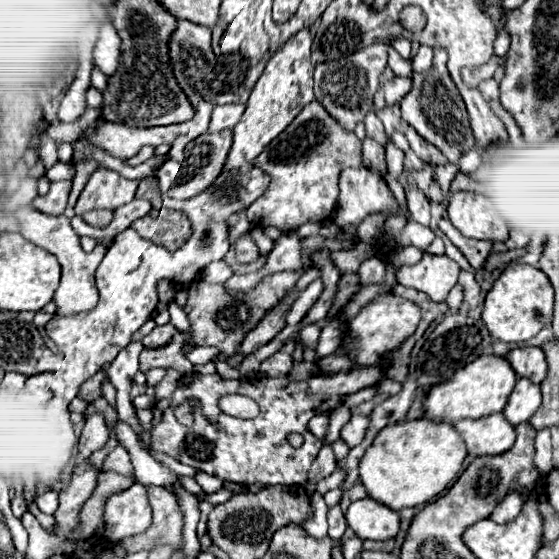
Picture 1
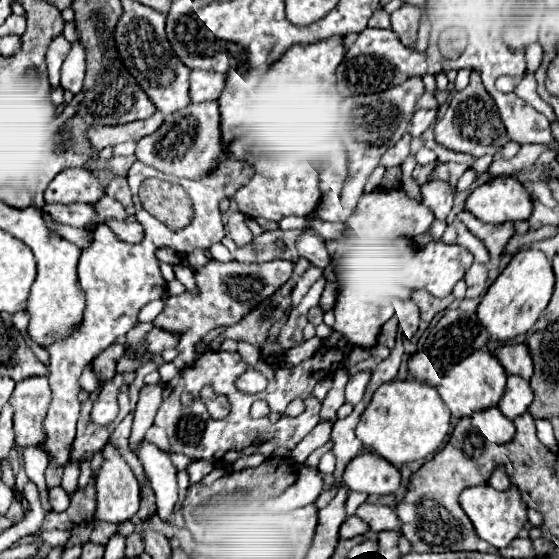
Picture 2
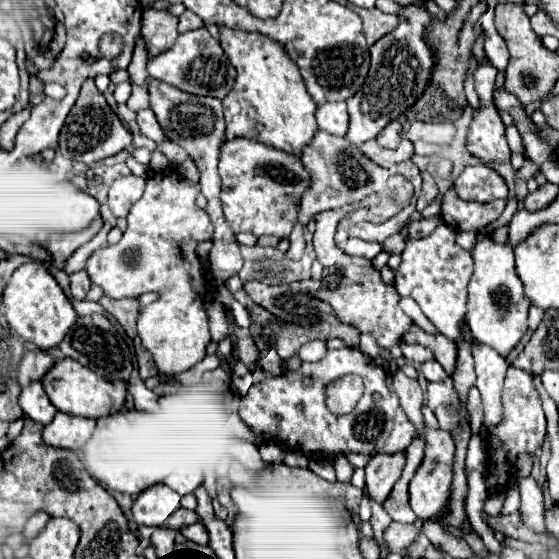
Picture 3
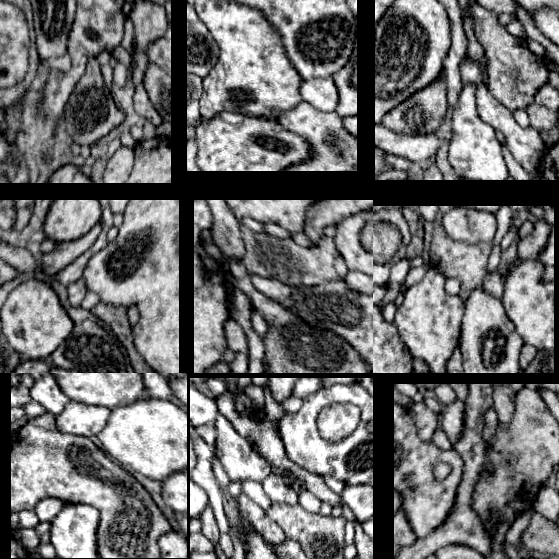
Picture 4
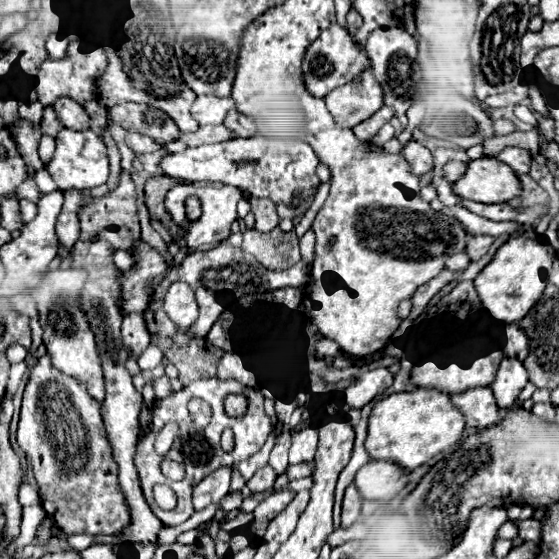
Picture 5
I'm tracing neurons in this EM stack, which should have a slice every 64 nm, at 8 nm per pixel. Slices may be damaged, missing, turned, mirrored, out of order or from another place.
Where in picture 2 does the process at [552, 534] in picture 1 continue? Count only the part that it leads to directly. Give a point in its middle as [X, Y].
[526, 465]

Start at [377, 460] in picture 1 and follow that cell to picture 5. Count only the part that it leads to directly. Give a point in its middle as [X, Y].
[410, 427]

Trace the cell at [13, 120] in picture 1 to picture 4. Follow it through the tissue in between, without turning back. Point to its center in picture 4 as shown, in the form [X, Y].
[541, 118]

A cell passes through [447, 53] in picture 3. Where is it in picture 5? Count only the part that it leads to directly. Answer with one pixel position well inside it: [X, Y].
[141, 119]

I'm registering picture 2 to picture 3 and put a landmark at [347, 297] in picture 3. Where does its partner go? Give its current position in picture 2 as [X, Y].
[216, 303]

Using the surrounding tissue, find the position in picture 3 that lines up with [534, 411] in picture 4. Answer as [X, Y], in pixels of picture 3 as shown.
[518, 387]

